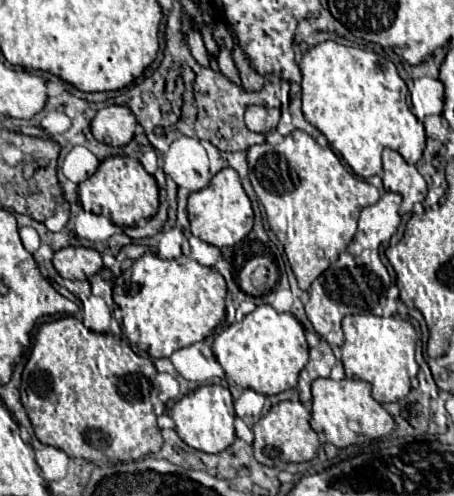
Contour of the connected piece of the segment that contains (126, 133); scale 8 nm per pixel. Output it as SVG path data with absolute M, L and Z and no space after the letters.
M106 106L92 120L92 134L108 146L126 146L134 138L136 116L126 106Z

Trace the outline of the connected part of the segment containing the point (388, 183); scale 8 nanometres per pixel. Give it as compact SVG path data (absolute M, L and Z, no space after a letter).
M384 150L382 162L384 162L384 176L382 176L384 190L402 196L400 214L412 212L412 206L426 198L424 178L416 170L416 166L404 162L404 158L394 150Z

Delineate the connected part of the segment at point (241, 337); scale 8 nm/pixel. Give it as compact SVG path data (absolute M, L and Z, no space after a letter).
M270 304L258 306L242 322L226 326L212 344L212 350L226 372L242 388L252 388L264 396L280 394L296 386L300 370L308 362L308 342L302 324L286 312L276 312Z

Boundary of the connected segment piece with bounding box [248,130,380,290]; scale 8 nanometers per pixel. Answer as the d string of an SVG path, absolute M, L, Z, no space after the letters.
M292 130L276 146L268 142L250 146L248 166L254 192L266 208L272 232L284 246L298 286L308 290L354 238L360 210L374 204L380 192L350 174L330 148L322 148L302 130Z

